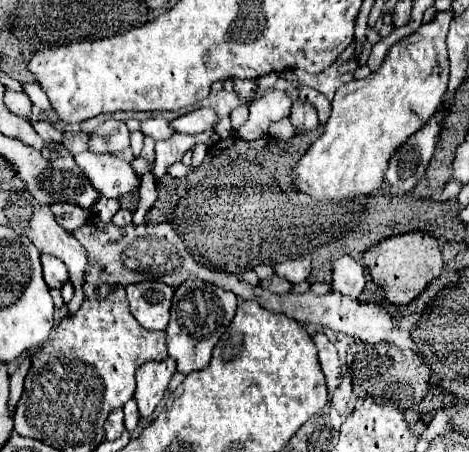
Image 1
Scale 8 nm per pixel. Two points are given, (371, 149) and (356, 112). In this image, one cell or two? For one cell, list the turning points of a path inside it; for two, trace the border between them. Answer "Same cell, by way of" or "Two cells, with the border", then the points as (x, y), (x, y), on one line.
Same cell, by way of (364, 129)

